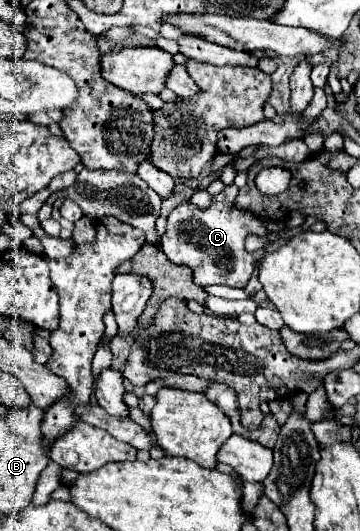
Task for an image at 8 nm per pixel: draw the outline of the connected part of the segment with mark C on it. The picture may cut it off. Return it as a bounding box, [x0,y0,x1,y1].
[162,184,270,288]

